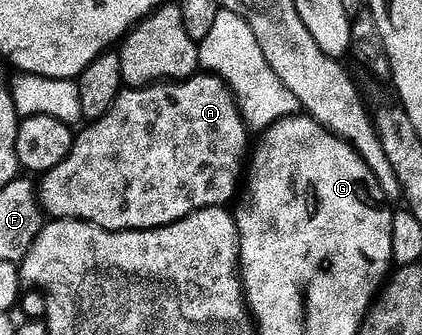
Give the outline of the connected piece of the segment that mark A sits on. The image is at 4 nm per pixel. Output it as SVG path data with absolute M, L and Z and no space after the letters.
M201 71L196 76L176 83L151 84L139 89L122 88L115 103L111 103L111 111L107 111L107 115L103 115L103 119L86 124L84 127L86 129L82 133L78 132L74 136L73 146L67 159L63 159L63 163L59 163L59 167L44 174L40 178L41 185L39 181L36 186L37 198L41 201L41 212L45 214L46 218L54 221L86 221L95 227L109 229L113 233L128 229L158 229L164 225L181 221L187 215L200 209L228 206L230 204L228 201L232 202L238 196L239 182L243 177L243 166L246 164L247 150L250 148L251 130L241 117L241 109L229 86L210 72Z

